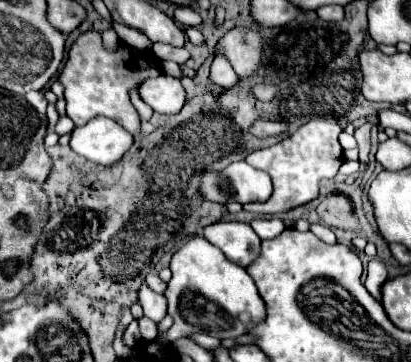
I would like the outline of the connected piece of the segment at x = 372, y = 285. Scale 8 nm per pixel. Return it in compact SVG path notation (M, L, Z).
M372 259L368 264L368 274L365 287L370 294L381 302L381 286L387 280L388 272L385 264L379 260Z

